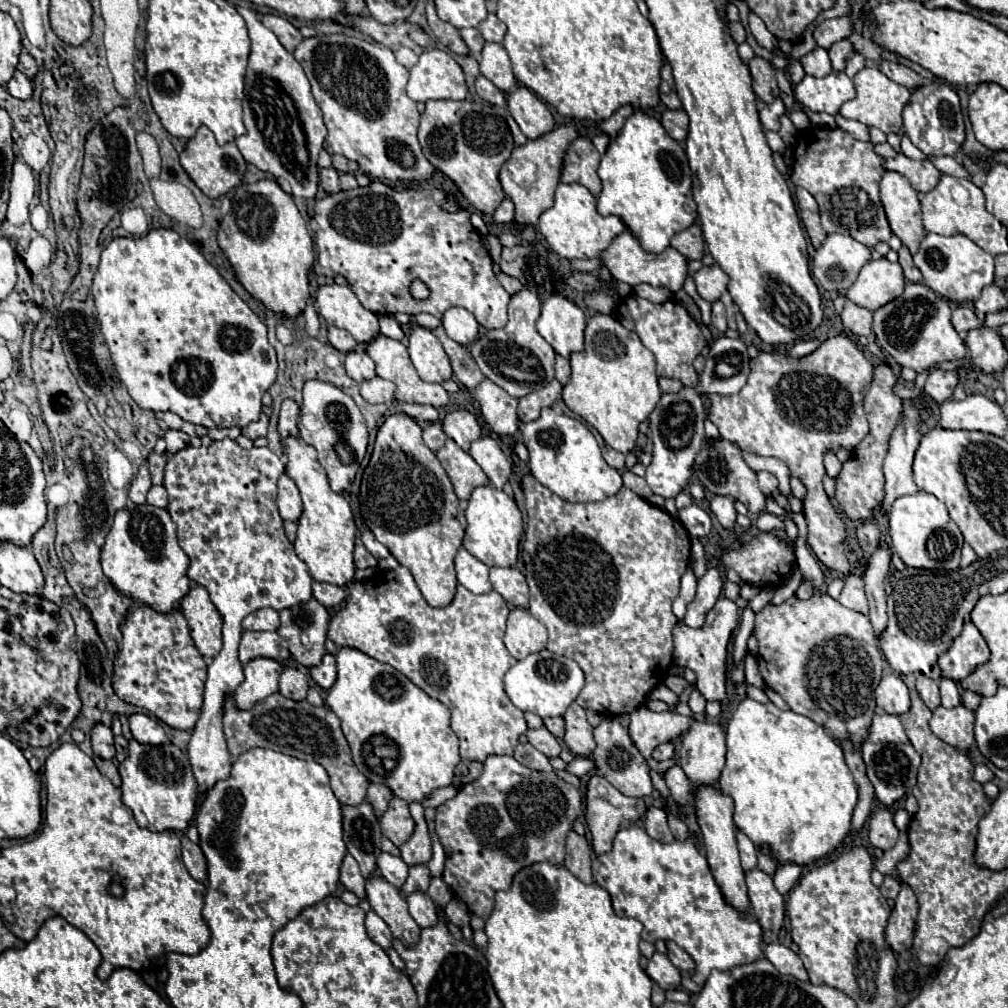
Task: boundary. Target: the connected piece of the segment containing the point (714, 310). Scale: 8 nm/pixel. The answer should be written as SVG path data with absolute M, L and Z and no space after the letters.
M715 301L711 307L711 323L717 331L721 331L721 333L727 331L727 317L725 317L725 307L721 301Z

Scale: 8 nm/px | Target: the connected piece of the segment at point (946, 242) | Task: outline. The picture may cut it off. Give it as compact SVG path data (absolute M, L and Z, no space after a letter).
M927 233L921 241L917 255L913 255L913 263L923 273L925 285L929 285L935 293L943 295L945 299L957 301L957 303L977 301L981 295L981 289L985 285L991 285L995 279L993 257L965 235L941 237L935 233Z

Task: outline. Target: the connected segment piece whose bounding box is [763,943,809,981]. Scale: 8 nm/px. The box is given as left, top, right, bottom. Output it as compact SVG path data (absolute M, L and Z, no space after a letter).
M763 943L763 953L765 957L775 965L775 969L783 975L791 975L797 977L799 981L807 981L807 971L799 959L797 953L793 953L789 947L781 945L781 943Z

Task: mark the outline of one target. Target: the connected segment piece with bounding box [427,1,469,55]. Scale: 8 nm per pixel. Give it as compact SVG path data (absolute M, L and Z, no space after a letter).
M427 1L427 21L429 21L429 27L431 27L433 35L437 37L437 41L441 41L447 49L451 49L457 55L469 55L469 49L467 49L465 41L461 39L459 31L453 25L449 25L437 17L433 1Z

